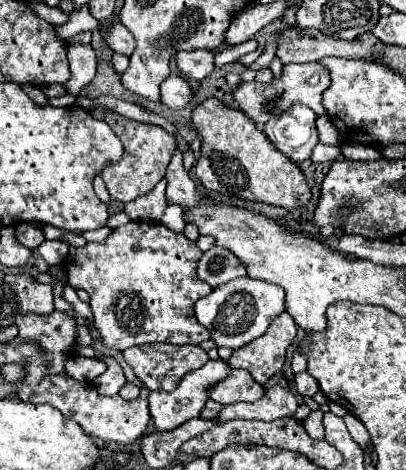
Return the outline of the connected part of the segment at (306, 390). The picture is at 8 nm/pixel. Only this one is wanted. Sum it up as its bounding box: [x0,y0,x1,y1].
[295,371,319,397]

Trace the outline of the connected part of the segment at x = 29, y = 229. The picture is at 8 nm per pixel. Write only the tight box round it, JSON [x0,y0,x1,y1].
[13,223,45,249]

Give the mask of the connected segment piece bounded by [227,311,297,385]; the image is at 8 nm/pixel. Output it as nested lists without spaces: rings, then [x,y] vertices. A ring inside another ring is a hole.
[[[283,311],[273,321],[273,325],[269,325],[265,335],[261,335],[257,341],[251,341],[241,349],[235,349],[227,365],[231,365],[231,369],[249,371],[251,377],[263,385],[269,377],[281,371],[287,347],[293,343],[295,335],[297,325],[293,317],[287,311]]]

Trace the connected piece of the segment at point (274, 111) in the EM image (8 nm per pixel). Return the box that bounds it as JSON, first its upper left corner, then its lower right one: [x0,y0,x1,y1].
[233,63,331,123]

